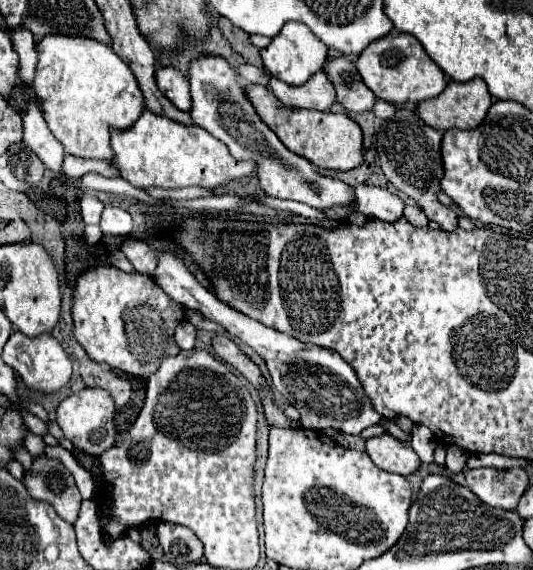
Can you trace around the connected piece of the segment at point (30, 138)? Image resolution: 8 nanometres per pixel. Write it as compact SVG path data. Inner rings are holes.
M30 100L26 104L28 104L28 110L24 114L24 140L22 140L22 144L26 144L36 156L40 156L40 160L50 170L60 172L62 160L64 160L62 144L48 130L48 126L42 118L42 110L36 106L36 100Z

